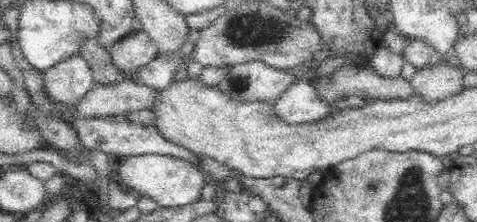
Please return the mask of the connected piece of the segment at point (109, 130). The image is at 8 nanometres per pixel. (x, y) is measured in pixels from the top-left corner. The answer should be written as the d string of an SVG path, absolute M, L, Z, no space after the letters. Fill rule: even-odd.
M42 71L42 80L44 84L42 86L42 94L44 98L48 100L48 104L58 110L60 118L64 120L64 123L68 123L75 131L79 140L79 144L82 147L90 150L102 151L103 153L112 154L116 158L125 159L130 156L144 156L147 153L165 153L167 156L181 157L183 160L190 160L193 164L198 165L198 159L196 156L174 144L173 141L166 140L165 136L156 129L156 126L146 126L145 124L136 124L130 119L126 119L126 116L110 115L110 116L82 116L78 113L78 106L60 103L60 101L54 99L52 93L50 93L49 85L45 82L45 71Z

